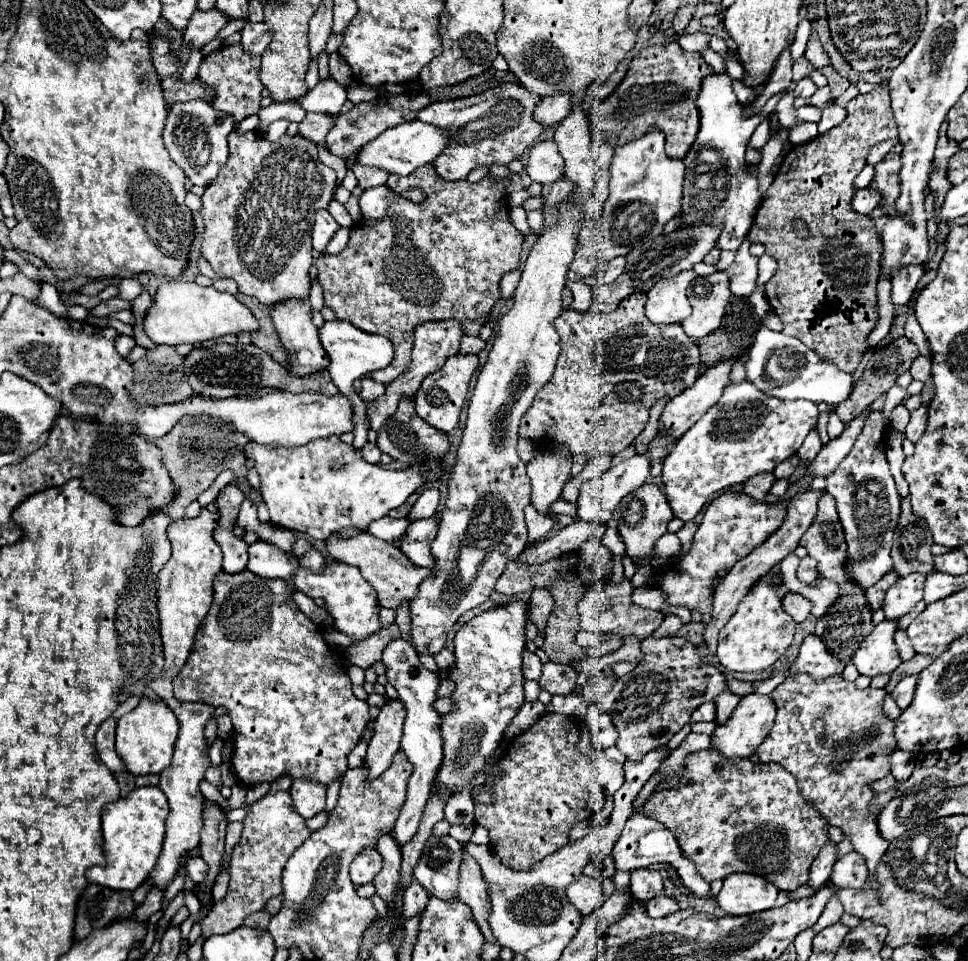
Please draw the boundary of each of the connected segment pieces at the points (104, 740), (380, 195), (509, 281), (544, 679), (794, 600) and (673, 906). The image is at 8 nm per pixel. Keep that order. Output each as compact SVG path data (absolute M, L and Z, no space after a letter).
M109 716L99 726L99 730L95 734L95 748L97 748L97 756L101 758L101 762L113 774L119 774L119 772L125 772L125 766L123 766L121 758L115 752L115 726L117 726L117 720L113 716Z
M385 186L369 188L361 194L359 206L361 206L361 216L365 220L381 220L387 214L389 200L393 200L393 192Z
M513 270L513 272L507 272L503 278L501 278L501 284L499 284L499 298L503 300L509 300L515 292L515 286L519 282L519 276L521 272L519 270Z
M547 662L543 666L543 676L539 678L541 688L545 688L549 694L569 694L575 690L577 672L569 664L557 664Z
M789 592L789 594L783 598L783 608L785 608L785 612L787 612L789 616L793 616L795 622L803 622L803 620L807 620L807 618L811 616L813 604L809 604L807 598Z
M659 894L659 896L651 898L645 906L647 906L647 914L651 918L661 918L661 916L667 916L667 914L673 914L679 910L677 900L667 896L667 894Z

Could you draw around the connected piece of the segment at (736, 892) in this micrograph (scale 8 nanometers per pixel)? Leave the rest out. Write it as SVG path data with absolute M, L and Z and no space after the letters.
M729 874L723 880L723 888L717 902L725 914L743 916L763 912L775 906L779 890L757 874Z

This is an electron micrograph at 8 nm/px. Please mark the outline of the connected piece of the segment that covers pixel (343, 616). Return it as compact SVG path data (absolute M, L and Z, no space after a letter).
M327 560L327 566L321 572L311 572L307 568L299 568L293 576L295 590L303 592L309 598L323 598L325 610L333 616L333 626L351 636L353 640L363 640L379 630L379 598L371 584L361 576L357 566L345 564L341 560Z

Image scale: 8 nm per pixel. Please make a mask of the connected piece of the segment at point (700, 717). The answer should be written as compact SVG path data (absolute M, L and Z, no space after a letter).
M701 704L701 708L697 708L691 716L691 722L715 722L715 704Z

